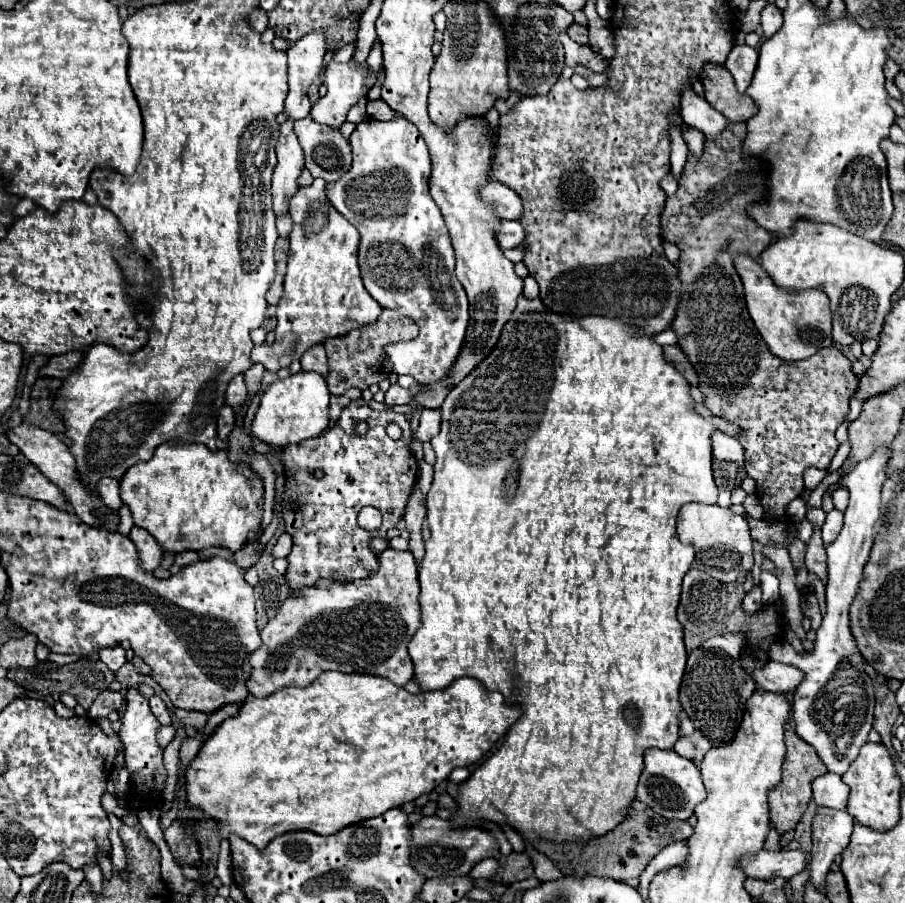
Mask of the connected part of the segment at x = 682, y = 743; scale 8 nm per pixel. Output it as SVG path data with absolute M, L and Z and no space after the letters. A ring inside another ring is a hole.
M695 730L695 734L693 736L681 736L677 742L675 742L675 746L673 746L673 750L677 752L677 754L681 754L681 756L685 756L685 758L689 758L689 760L703 760L703 756L709 752L709 748L711 748L711 744L709 744L709 740L707 738L703 738L697 730Z

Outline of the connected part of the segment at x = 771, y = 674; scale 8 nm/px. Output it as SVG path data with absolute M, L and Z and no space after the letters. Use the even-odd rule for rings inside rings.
M769 662L763 670L757 670L753 676L759 688L769 692L781 692L781 694L795 692L795 688L801 684L803 678L805 678L803 670L793 668L791 664L779 664L779 662Z

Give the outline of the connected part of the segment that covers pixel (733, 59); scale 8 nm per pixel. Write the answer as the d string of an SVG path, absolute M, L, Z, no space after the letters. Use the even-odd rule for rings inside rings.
M737 44L733 46L725 68L731 72L731 76L735 78L735 86L737 90L743 94L753 78L753 72L757 68L757 50L747 46L747 44Z

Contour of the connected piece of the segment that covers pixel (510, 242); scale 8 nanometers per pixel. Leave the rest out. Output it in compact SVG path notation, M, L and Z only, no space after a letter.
M503 220L503 224L495 232L501 248L515 248L525 240L525 232L519 220Z

